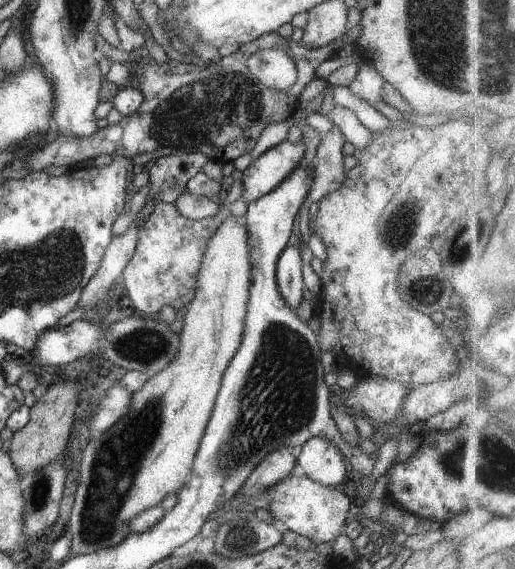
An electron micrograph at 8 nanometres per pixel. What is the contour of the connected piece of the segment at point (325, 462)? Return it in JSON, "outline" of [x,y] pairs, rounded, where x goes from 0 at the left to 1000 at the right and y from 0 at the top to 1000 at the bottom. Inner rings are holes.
{"outline":[[[619,768],[586,780],[575,815],[581,828],[633,856],[662,858],[683,835],[660,787]]]}

